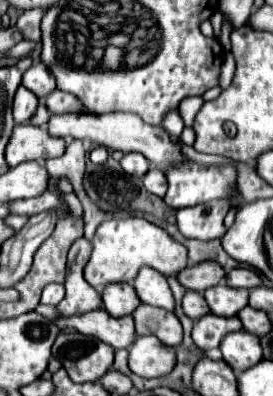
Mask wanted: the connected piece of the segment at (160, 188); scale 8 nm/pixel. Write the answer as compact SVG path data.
M149 170L145 176L143 176L143 186L151 192L151 194L155 194L155 196L165 196L165 192L167 192L167 178L165 178L165 174L163 174L163 170Z

